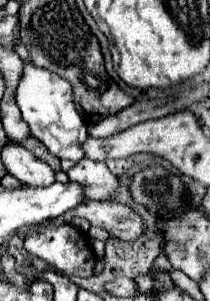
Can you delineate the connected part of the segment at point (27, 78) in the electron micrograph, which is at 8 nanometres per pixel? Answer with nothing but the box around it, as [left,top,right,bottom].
[16,63,88,163]

